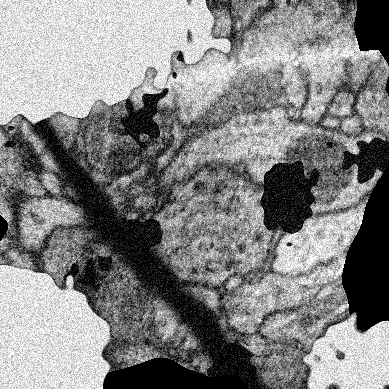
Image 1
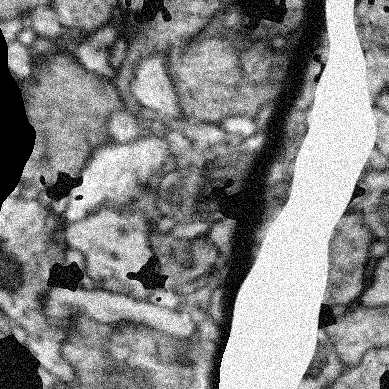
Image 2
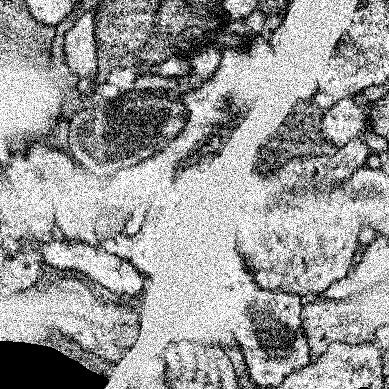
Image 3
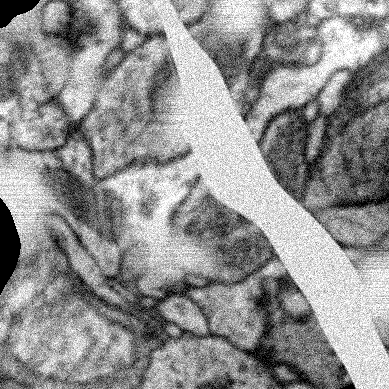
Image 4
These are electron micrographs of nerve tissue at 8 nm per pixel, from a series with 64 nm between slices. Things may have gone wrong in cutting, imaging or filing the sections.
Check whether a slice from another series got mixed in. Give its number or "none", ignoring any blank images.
none

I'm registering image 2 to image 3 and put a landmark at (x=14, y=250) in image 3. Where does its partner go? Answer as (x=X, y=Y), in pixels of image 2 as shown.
(x=50, y=306)

